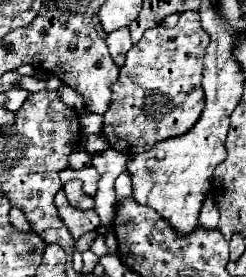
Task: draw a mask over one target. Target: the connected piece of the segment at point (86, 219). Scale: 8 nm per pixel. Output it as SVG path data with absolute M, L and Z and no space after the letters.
M60 191L60 193L56 195L54 205L56 205L56 209L58 209L60 219L64 221L64 225L68 227L70 235L72 235L76 241L78 241L84 233L94 231L94 229L100 225L100 217L98 217L98 213L96 213L94 209L90 209L90 211L80 211L80 209L70 207L70 203L68 203L68 199L66 199L66 195L64 195L64 191Z

